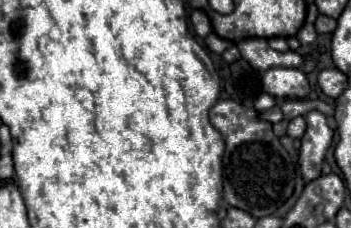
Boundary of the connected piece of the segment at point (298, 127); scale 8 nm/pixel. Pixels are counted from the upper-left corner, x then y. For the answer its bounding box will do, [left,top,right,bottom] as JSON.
[287,116,305,138]

